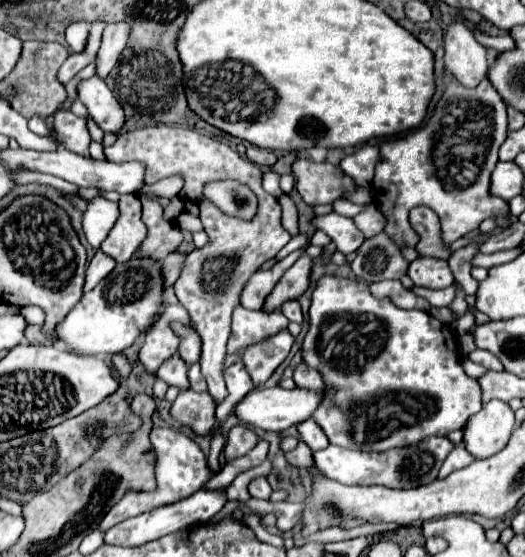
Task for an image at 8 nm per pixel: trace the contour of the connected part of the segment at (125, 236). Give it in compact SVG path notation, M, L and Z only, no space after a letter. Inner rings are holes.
M122 195L120 219L102 243L102 253L112 257L116 263L124 263L142 245L146 227L142 223L142 203L138 195Z

